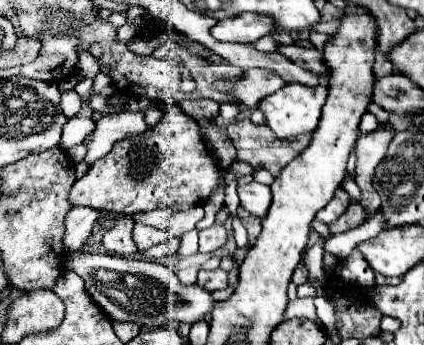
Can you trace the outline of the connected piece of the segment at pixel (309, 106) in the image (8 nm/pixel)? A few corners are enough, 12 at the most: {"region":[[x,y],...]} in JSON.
{"region":[[286,84],[260,100],[280,140],[318,126],[326,86]]}

